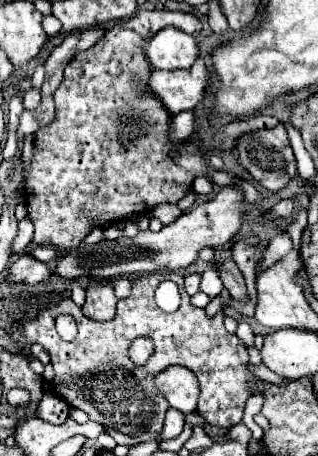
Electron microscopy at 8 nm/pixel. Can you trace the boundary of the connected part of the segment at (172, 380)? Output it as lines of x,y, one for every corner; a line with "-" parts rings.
182,366
164,368
154,378
154,382
172,408
180,410
182,414
196,412
200,388
198,388
196,376
188,368
182,368

